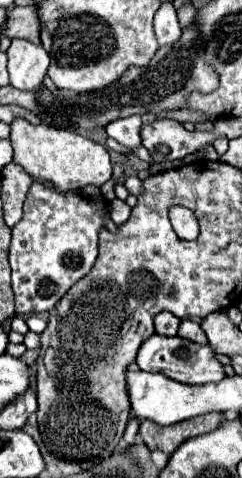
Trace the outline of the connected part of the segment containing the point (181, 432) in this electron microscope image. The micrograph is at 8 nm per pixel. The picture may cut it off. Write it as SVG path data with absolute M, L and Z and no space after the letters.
M206 413L206 415L198 415L196 419L186 419L168 427L160 427L156 423L144 421L140 423L138 433L152 451L160 449L166 455L172 455L180 443L218 429L220 423L224 423L224 419L226 419L224 413Z

